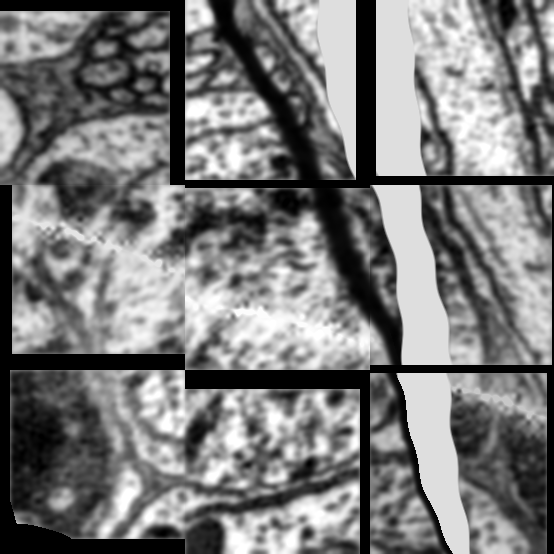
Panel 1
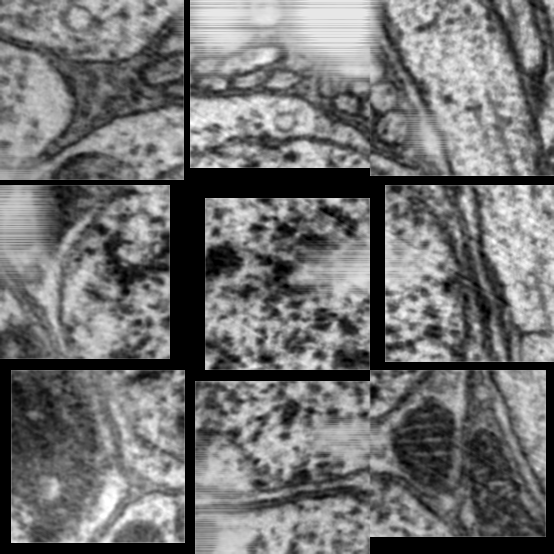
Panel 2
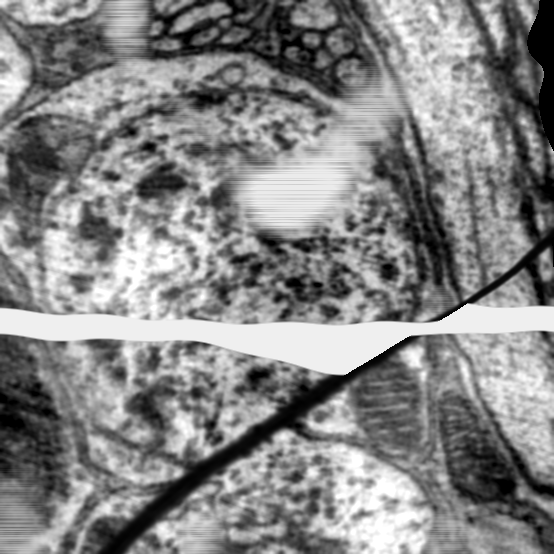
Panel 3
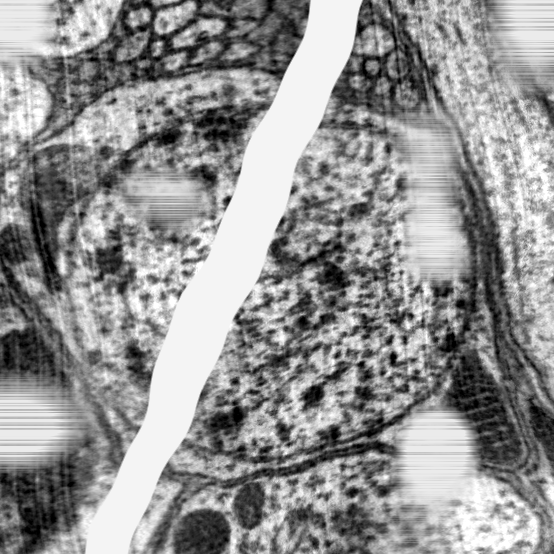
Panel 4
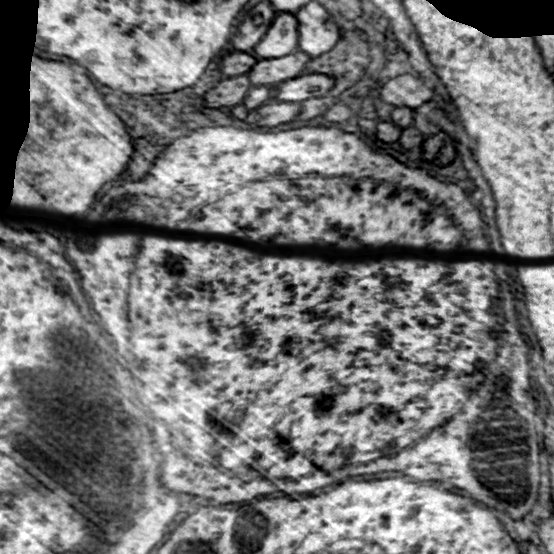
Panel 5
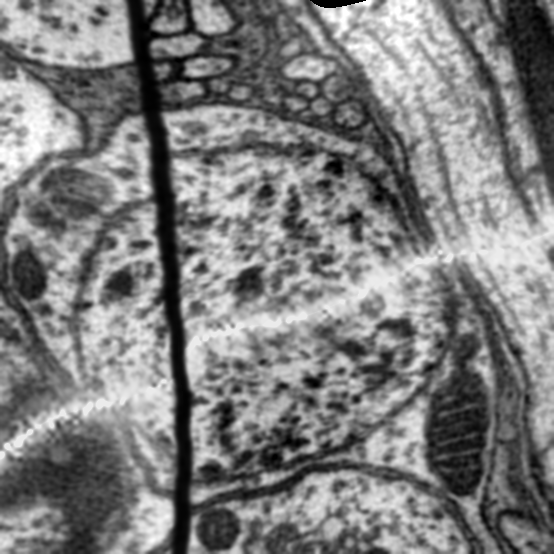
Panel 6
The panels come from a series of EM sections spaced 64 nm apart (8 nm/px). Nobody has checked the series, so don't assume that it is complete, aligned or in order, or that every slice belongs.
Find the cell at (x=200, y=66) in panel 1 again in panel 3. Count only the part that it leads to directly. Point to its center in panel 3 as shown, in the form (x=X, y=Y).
(x=203, y=16)

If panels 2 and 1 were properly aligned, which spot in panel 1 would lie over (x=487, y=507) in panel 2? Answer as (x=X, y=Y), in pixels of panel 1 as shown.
(x=534, y=477)

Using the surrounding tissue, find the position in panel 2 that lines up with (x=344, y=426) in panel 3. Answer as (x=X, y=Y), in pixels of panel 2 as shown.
(x=383, y=466)

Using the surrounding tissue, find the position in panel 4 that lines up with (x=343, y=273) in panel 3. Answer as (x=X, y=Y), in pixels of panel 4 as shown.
(x=402, y=297)

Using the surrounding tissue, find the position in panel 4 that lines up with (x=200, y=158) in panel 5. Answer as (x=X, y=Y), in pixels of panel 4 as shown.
(x=121, y=111)

